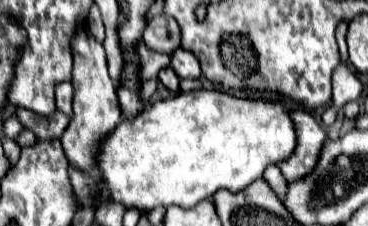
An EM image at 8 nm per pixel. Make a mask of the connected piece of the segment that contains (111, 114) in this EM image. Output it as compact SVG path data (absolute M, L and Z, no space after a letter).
M81 28L71 40L71 50L73 50L75 98L73 98L73 116L61 142L69 164L75 170L91 172L95 170L95 148L99 148L97 146L99 140L103 140L103 136L111 132L115 124L119 124L121 112L119 112L119 102L115 94L115 82L107 74L107 60L105 60L103 46L91 36L87 28Z

